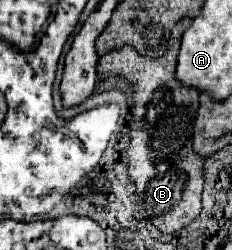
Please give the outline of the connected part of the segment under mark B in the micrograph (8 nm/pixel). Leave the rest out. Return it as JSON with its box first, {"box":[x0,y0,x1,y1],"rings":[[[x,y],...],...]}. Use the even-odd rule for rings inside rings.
{"box":[99,18,205,232],"rings":[[[183,18],[173,26],[169,48],[165,56],[153,60],[141,56],[133,46],[121,46],[99,58],[99,76],[121,74],[133,82],[135,110],[131,122],[131,144],[129,156],[129,178],[137,186],[139,216],[149,220],[161,232],[177,232],[193,222],[201,212],[201,190],[203,190],[203,164],[205,158],[193,152],[193,120],[199,108],[199,88],[181,84],[175,78],[177,52],[183,30],[191,24],[191,18]]]}

